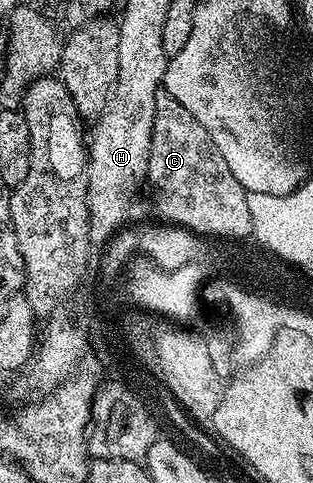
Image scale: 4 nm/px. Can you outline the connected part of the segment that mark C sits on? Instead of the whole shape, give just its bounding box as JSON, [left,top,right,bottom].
[146,89,250,241]

